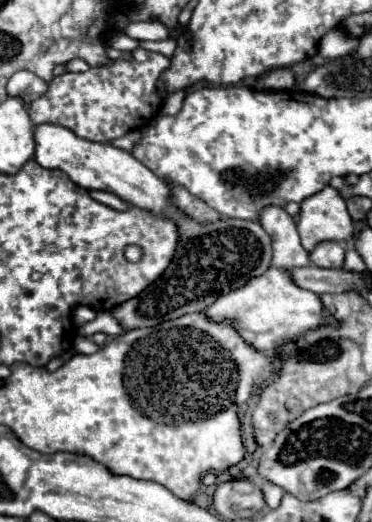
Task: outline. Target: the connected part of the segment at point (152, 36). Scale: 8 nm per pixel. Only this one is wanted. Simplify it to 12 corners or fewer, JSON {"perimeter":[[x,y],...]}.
{"perimeter":[[161,21],[131,23],[125,33],[139,41],[161,41],[169,29]]}

